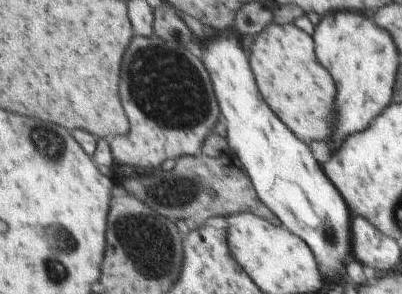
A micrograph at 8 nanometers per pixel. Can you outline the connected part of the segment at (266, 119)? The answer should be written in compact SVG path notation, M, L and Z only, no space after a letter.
M209 27L214 29L213 36L200 40L193 35L192 47L201 60L205 60L203 64L209 68L209 76L213 76L213 92L217 92L217 104L221 104L229 150L233 150L239 164L249 172L257 196L269 204L269 210L285 228L297 232L297 236L313 248L316 262L322 264L327 276L341 276L341 258L349 252L351 225L345 200L329 184L309 148L297 140L261 100L251 64L247 64L247 54L239 46L237 34L233 30Z

